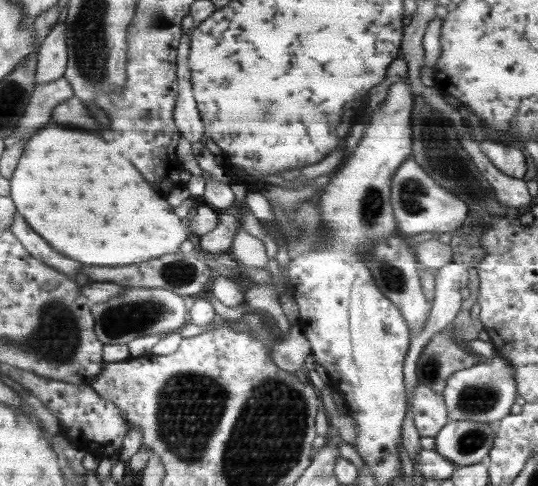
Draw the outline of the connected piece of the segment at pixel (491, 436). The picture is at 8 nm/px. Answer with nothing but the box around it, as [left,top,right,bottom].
[434,420,498,467]

